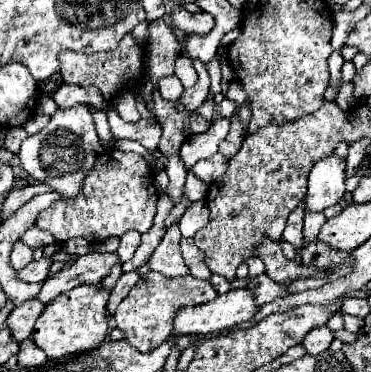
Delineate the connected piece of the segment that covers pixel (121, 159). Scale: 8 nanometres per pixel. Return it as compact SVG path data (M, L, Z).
M118 148L102 152L86 174L82 192L74 198L58 200L50 208L38 214L36 226L54 234L56 242L64 244L74 236L82 236L92 244L104 242L112 236L122 236L128 230L148 232L156 216L156 186L152 166L134 152L122 152Z

